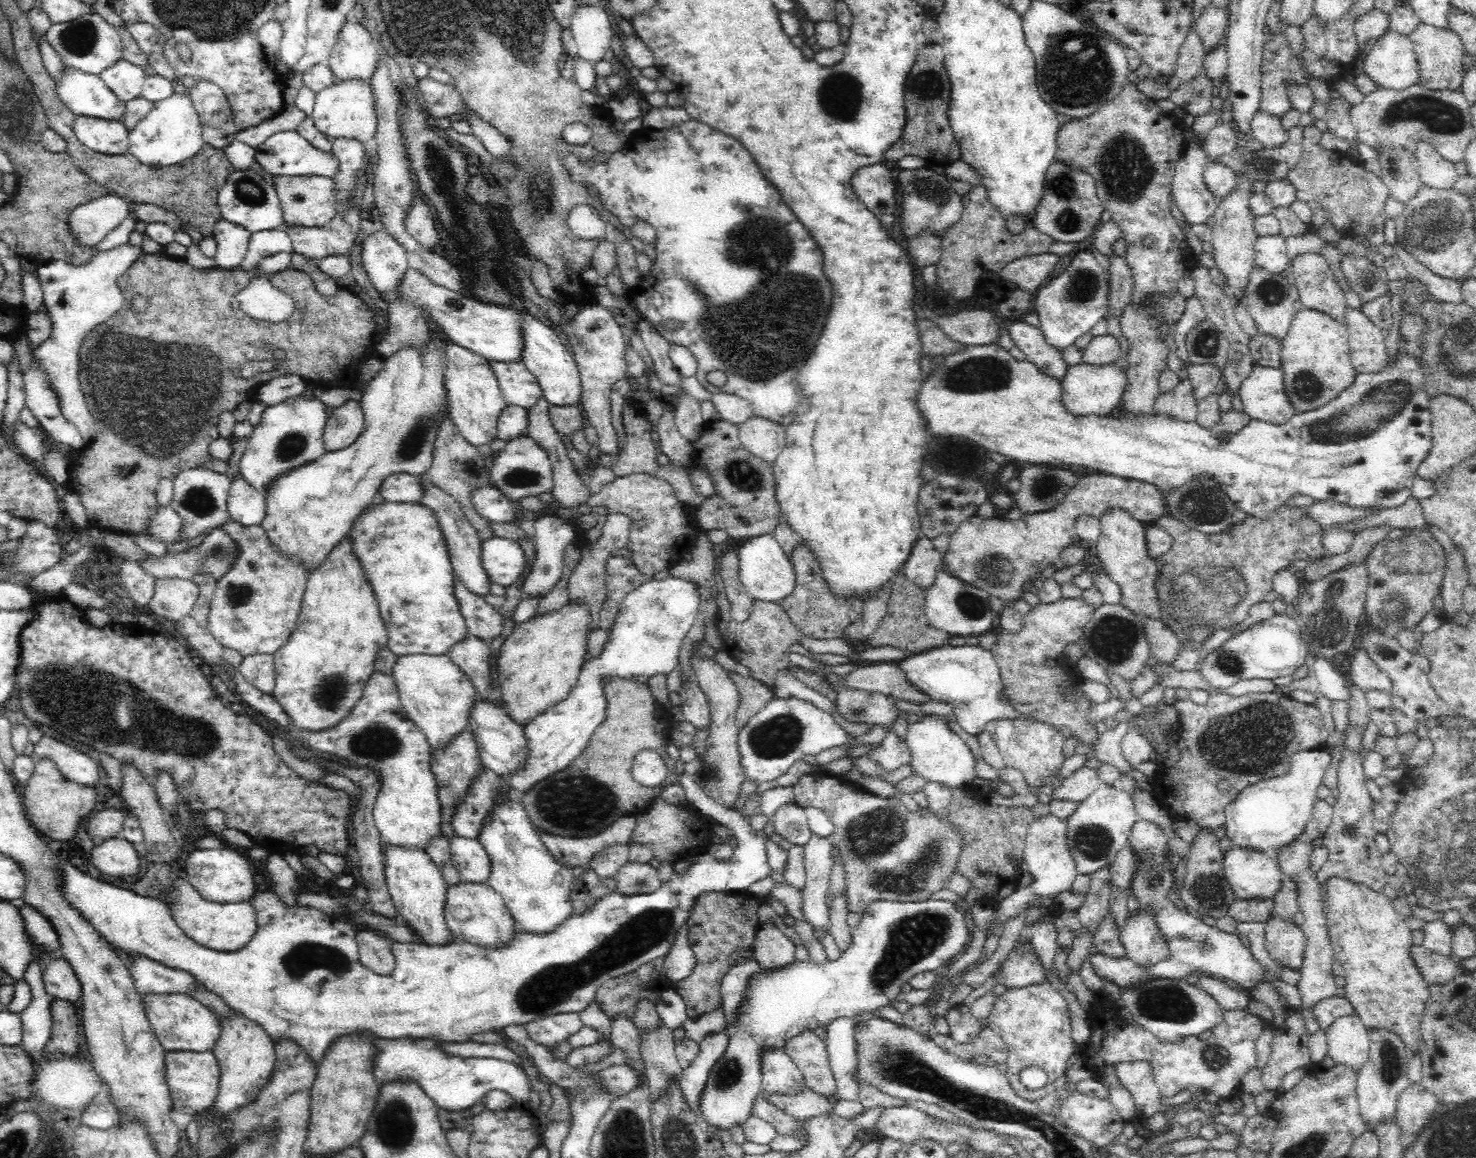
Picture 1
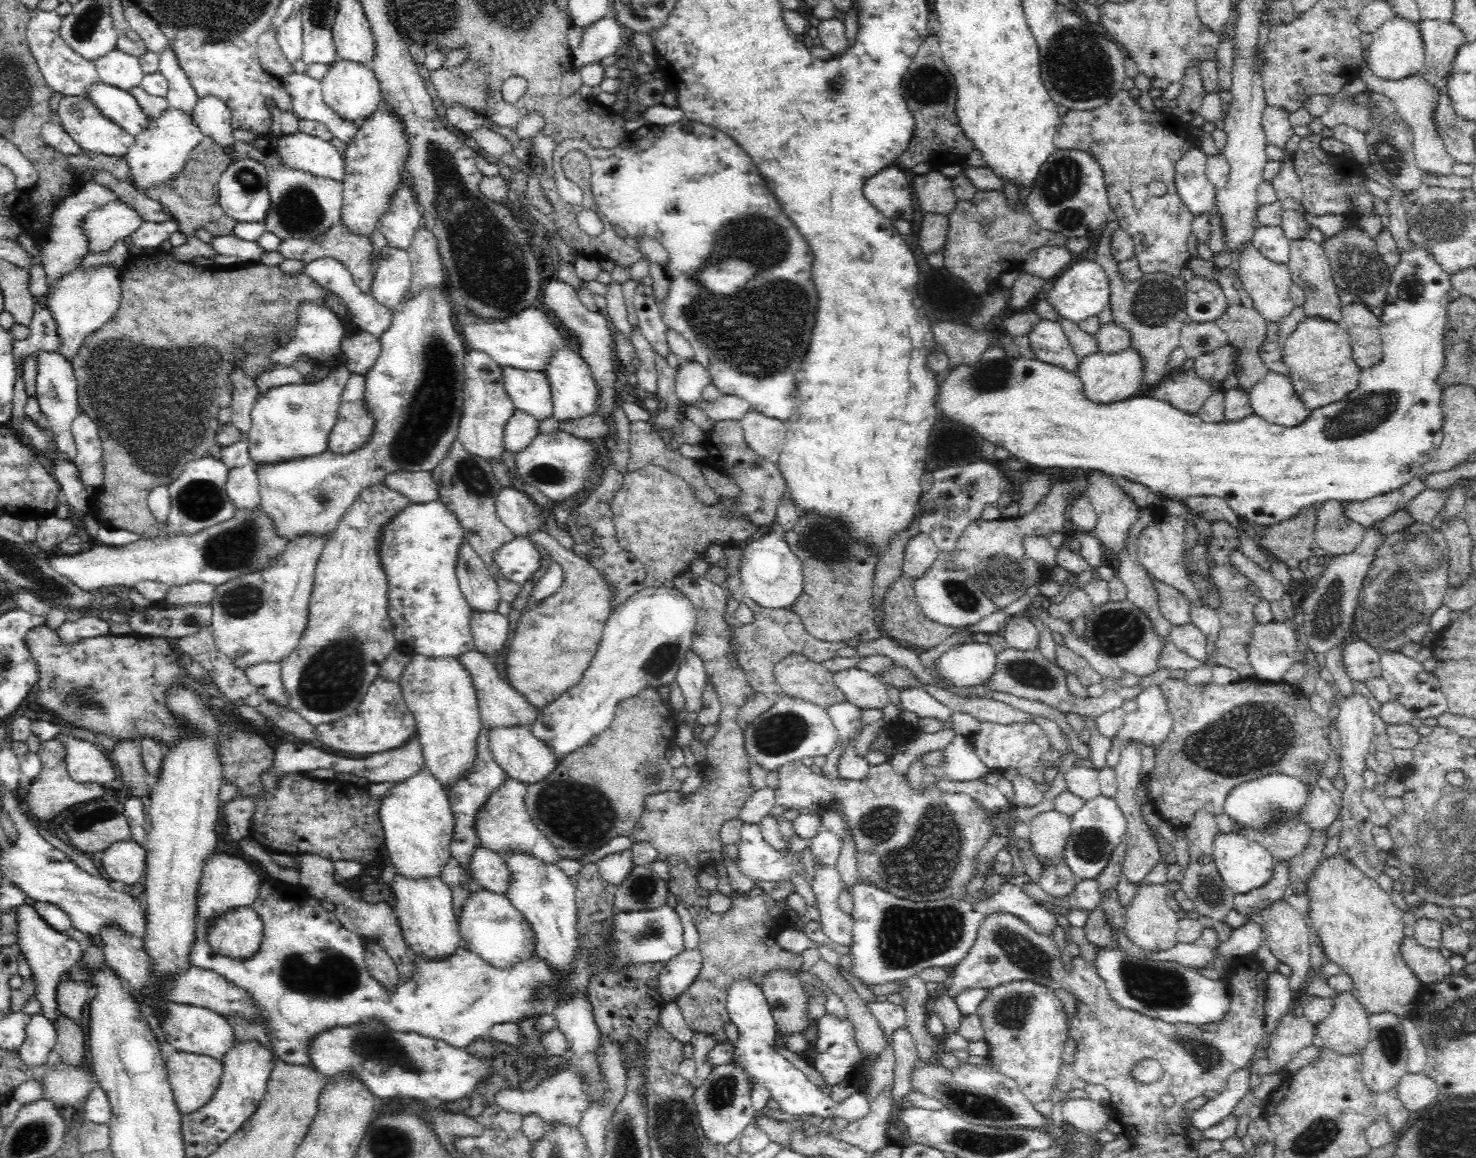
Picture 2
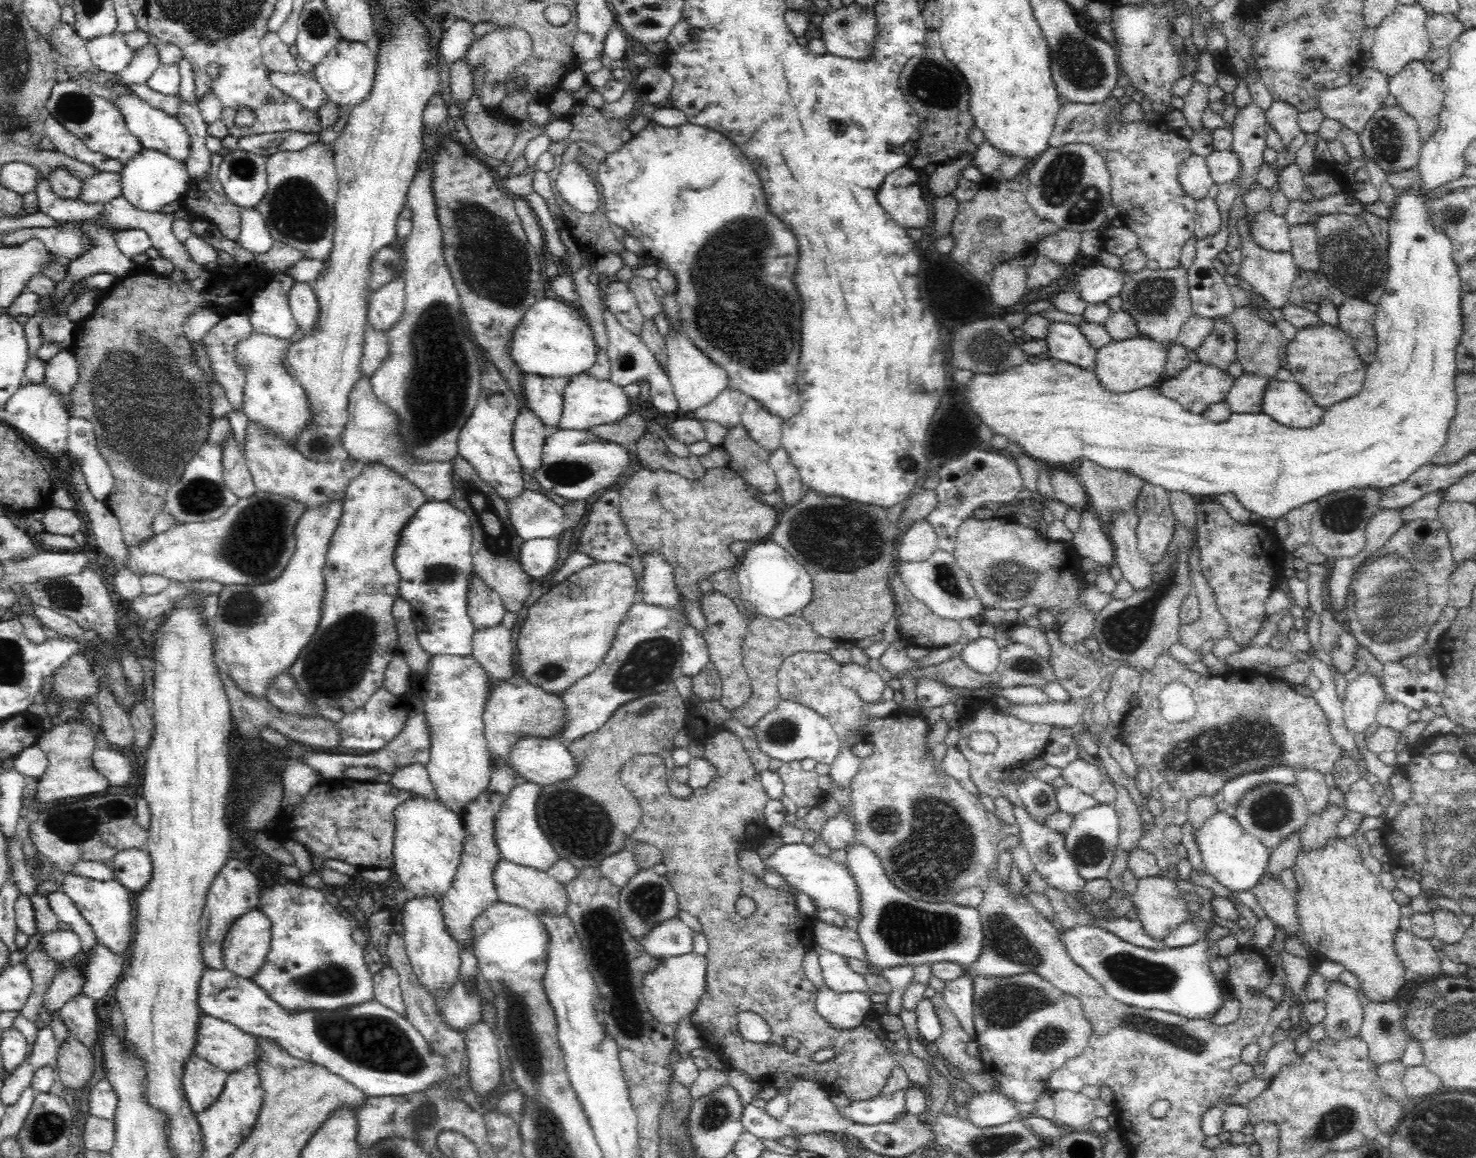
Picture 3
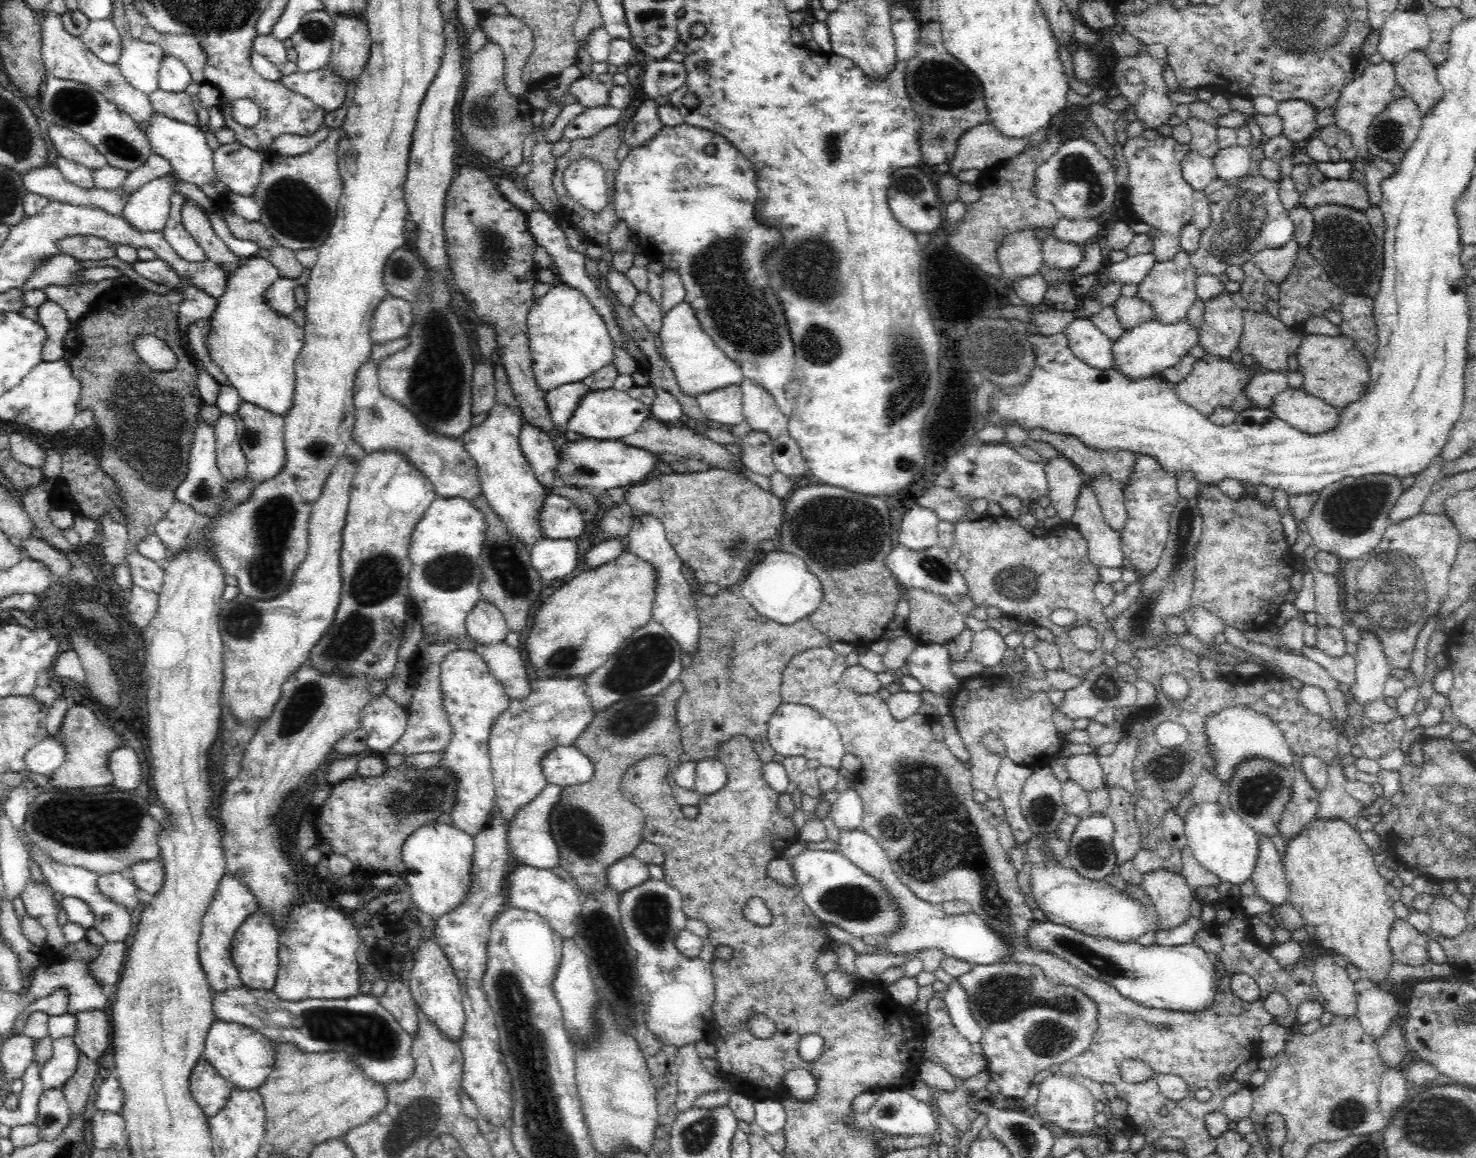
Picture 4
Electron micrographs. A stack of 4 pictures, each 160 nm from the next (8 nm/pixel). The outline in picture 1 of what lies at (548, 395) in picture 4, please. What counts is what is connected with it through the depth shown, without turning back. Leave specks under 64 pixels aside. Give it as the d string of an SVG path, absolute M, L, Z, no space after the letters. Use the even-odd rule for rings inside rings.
M492 360L489 364L506 405L520 406L528 410L532 404L536 404L542 390L538 381L521 362Z

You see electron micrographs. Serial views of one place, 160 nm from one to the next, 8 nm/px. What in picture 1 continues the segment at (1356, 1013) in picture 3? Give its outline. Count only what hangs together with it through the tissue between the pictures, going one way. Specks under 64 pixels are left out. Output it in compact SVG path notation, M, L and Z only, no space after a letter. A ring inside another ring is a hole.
M1355 1013L1354 1016L1336 1020L1325 1035L1327 1055L1335 1064L1341 1064L1358 1074L1368 1062L1370 1052L1369 1029L1360 1017Z

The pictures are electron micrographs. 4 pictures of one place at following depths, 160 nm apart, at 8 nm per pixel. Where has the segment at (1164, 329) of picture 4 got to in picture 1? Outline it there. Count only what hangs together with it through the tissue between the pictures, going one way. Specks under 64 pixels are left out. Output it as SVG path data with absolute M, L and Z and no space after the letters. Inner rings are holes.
M1080 364L1072 366L1067 370L1064 379L1060 382L1060 399L1062 409L1064 409L1064 411L1072 417L1110 416L1117 411L1122 394L1124 394L1124 388L1126 388L1126 384L1128 384L1127 372L1122 372L1122 370L1119 370L1116 364L1110 364L1106 366L1088 366Z

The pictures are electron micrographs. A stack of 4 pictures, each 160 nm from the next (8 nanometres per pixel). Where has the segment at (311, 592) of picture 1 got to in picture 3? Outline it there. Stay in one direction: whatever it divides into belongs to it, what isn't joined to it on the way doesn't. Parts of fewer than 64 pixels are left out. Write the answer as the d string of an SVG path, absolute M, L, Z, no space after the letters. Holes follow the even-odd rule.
M379 463L366 468L348 486L340 520L325 556L322 571L324 588L316 632L286 671L300 694L311 704L312 711L322 720L337 723L343 716L362 708L372 693L383 686L386 667L399 653L392 614L394 601L399 597L393 552L402 527L425 502L424 495L418 489Z

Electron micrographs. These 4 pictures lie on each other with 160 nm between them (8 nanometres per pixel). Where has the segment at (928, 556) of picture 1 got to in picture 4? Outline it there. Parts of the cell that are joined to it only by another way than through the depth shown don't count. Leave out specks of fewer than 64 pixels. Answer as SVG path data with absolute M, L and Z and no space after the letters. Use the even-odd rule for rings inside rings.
M912 505L902 518L897 542L910 552L922 552L937 546L938 520L933 510Z

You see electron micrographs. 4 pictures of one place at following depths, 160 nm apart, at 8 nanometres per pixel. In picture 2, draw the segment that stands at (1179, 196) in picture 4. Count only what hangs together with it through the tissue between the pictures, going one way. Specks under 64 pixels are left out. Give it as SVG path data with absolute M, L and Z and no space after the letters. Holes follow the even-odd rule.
M1119 90L1106 104L1092 110L1068 110L1060 118L1058 130L1054 136L1057 149L1078 150L1088 153L1103 172L1105 189L1109 207L1116 214L1116 221L1121 229L1132 237L1134 254L1137 258L1141 273L1152 275L1154 273L1179 276L1183 268L1191 259L1188 252L1188 238L1191 235L1191 222L1194 216L1179 199L1175 189L1175 166L1181 157L1194 146L1196 137L1193 136L1187 125L1176 118L1175 115L1164 113L1160 108L1154 112L1144 110L1129 91ZM1152 181L1161 181L1166 186L1162 196L1151 195L1148 186Z

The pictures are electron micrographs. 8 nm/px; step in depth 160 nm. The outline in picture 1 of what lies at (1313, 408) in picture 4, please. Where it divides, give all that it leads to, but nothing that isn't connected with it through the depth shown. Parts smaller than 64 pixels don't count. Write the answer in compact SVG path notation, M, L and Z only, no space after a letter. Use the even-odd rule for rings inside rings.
M1254 364L1252 372L1240 384L1239 392L1244 413L1251 420L1269 424L1284 424L1296 413L1284 393L1281 368Z

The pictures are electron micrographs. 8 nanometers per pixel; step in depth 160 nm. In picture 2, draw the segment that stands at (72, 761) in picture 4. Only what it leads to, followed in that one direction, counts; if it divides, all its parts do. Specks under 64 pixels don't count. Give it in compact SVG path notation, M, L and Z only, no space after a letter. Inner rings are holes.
M54 739L42 741L37 755L41 760L41 771L36 775L36 778L32 779L25 800L30 812L38 818L38 821L54 822L54 816L60 816L62 812L66 814L66 810L78 807L79 804L92 802L104 794L104 790L102 790L104 786L100 784L78 783L71 779L63 761L65 750Z

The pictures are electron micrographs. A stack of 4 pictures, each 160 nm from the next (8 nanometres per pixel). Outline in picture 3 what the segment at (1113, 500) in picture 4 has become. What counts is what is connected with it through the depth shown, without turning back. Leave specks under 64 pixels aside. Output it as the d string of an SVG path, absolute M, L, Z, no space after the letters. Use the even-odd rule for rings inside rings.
M1134 510L1116 514L1110 530L1113 559L1121 570L1123 579L1127 580L1136 592L1146 590L1152 586L1153 565L1148 564L1138 552L1136 530L1138 528L1138 515Z

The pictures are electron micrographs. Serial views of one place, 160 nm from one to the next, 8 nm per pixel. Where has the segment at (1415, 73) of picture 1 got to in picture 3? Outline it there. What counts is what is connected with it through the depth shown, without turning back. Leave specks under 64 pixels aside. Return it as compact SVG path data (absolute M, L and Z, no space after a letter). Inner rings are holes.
M1420 5L1398 6L1394 13L1376 27L1372 48L1370 48L1369 65L1387 78L1402 72L1406 64L1422 61L1431 49L1430 37L1427 33L1426 23L1428 15Z

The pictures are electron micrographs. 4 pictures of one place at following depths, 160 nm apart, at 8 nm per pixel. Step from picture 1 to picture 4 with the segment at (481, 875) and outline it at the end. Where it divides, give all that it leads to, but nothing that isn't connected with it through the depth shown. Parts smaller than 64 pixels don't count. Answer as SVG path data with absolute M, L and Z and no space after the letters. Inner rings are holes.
M517 865L505 876L505 905L521 911L537 912L562 938L576 934L576 917L582 905L578 890L573 883L566 882L551 870L540 870L526 865Z

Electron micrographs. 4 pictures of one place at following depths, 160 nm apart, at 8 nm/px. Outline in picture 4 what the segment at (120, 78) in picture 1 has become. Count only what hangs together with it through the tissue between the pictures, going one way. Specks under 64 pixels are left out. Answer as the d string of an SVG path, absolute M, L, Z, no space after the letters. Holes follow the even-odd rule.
M112 20L89 22L79 36L94 56L104 64L116 64L122 54L122 38Z

